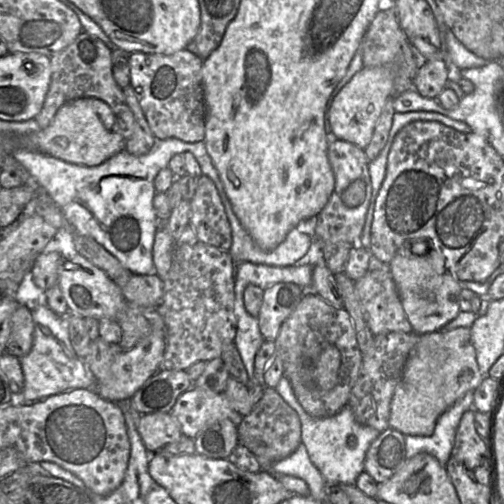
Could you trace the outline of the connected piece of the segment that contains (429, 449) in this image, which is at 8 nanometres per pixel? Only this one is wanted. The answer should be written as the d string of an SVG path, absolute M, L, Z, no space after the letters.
M473 391L467 392L437 419L430 436L405 435L406 458L419 453L434 456L442 466L446 466L454 446L457 427L464 412L473 408Z

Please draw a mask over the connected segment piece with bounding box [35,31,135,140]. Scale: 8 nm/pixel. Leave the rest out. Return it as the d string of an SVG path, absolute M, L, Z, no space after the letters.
M82 31L66 48L50 57L51 80L40 112L35 119L40 129L50 125L57 111L66 103L78 98L94 97L105 102L116 118L116 131L128 139L135 126L135 119L126 104L122 89L112 74L111 50L96 37Z

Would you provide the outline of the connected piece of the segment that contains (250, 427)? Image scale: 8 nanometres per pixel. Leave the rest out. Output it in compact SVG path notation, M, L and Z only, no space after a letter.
M265 387L260 401L238 425L238 437L239 443L256 457L265 457L275 463L290 456L301 443L300 419L274 388Z

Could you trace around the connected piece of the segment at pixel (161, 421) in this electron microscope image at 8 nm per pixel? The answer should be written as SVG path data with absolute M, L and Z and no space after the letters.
M171 413L140 415L137 418L137 430L145 448L151 454L184 437L179 423Z

